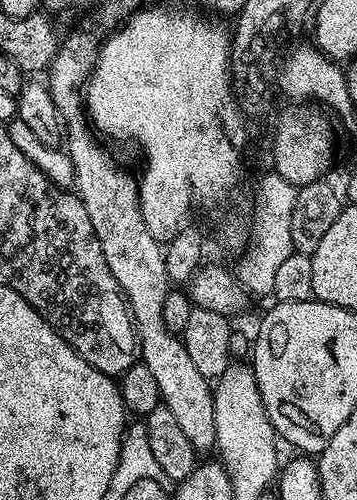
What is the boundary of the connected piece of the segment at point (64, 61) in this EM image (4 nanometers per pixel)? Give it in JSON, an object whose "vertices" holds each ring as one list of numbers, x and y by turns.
{"vertices":[[71,34,62,39,59,51,49,67,49,73,45,81,51,89,53,104,59,113,59,121,65,131,65,149,67,155,73,160,75,169,74,189,79,198,85,204,85,212,89,212,89,224,93,224,93,232,101,244,101,252,105,256,105,264,109,264,109,272,117,280,117,284,123,289,127,297,127,307,131,309,131,319,135,321,135,333,137,335,137,350,141,355,141,361,153,372,157,379,157,388,162,405,173,412,177,419,177,425,185,431,189,444,197,452,203,450,214,451,216,449,214,430,214,393,212,383,197,367,193,360,189,360,189,352,185,352,185,344,182,337,165,328,164,305,165,296,169,289,169,279,165,268,164,247,149,232,149,228,143,219,143,207,139,205,139,182,127,170,122,170,109,155,103,151,104,143,97,137,96,131,89,125,89,119,85,113,85,87,87,79,91,76,91,69,95,67,97,57,97,38,91,34]]}

